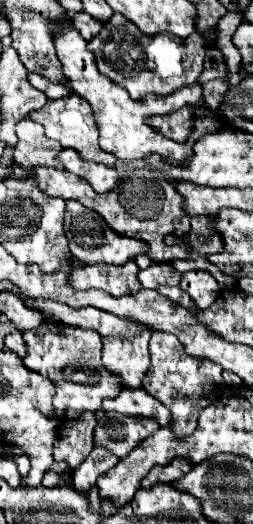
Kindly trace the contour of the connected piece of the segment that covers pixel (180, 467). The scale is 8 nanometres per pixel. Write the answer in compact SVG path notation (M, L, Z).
M176 458L166 466L154 466L142 480L142 488L152 488L158 482L174 482L180 476L184 476L184 472L188 472L188 468L192 468L192 464L188 464L188 460L184 460L184 458Z

